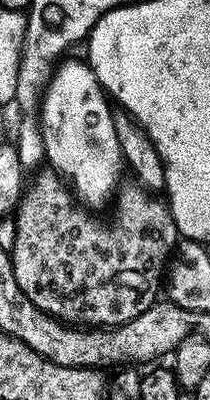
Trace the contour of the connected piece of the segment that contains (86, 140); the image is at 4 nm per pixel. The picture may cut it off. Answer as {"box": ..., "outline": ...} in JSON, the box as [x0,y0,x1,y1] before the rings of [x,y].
{"box":[41,61,125,206],"outline":[[[60,61],[55,67],[55,74],[51,77],[51,83],[47,85],[47,93],[43,96],[41,107],[43,146],[41,150],[45,155],[45,162],[47,158],[48,164],[71,185],[70,193],[76,199],[79,197],[87,206],[99,206],[114,196],[115,189],[119,186],[119,177],[125,174],[121,144],[117,140],[115,114],[113,109],[111,110],[112,103],[103,93],[99,83],[95,81],[95,73],[86,61],[67,61]]]}

